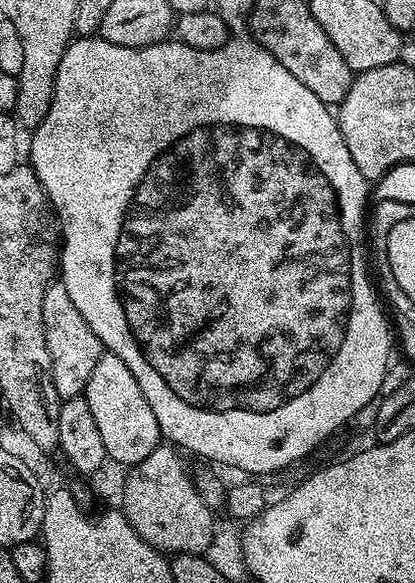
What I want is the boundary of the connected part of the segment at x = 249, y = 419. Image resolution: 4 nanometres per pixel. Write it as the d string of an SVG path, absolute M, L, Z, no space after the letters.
M101 35L71 40L54 76L52 107L48 107L48 115L44 115L44 119L33 126L34 138L31 141L29 138L28 141L28 165L33 169L36 179L40 179L50 200L50 206L54 208L54 213L58 216L60 284L68 287L68 295L72 298L72 303L76 303L80 315L84 315L88 327L96 331L103 350L124 359L128 371L136 375L136 383L140 383L140 391L144 391L144 399L148 399L148 407L152 407L152 415L156 415L159 434L169 444L187 454L188 452L195 453L198 457L207 457L210 461L231 465L232 468L239 469L242 475L258 475L254 473L274 473L277 469L286 469L289 465L304 460L317 445L324 444L345 421L352 420L370 400L373 402L383 392L382 380L386 377L386 364L390 361L392 325L387 314L386 317L382 314L382 309L378 306L378 297L370 286L369 275L366 274L366 253L362 250L362 216L365 213L367 216L368 213L368 205L366 209L368 182L364 175L360 175L360 167L352 163L352 155L348 151L348 143L344 143L344 135L338 126L337 116L332 112L331 106L316 99L316 95L312 95L312 91L308 91L308 87L304 87L300 79L295 79L281 63L276 63L276 59L272 59L272 55L268 55L268 51L264 51L264 47L260 47L257 41L238 40L242 39L231 39L224 47L212 51L193 49L177 39L167 39L148 47L120 47L116 43L108 43L108 39L104 39Z

